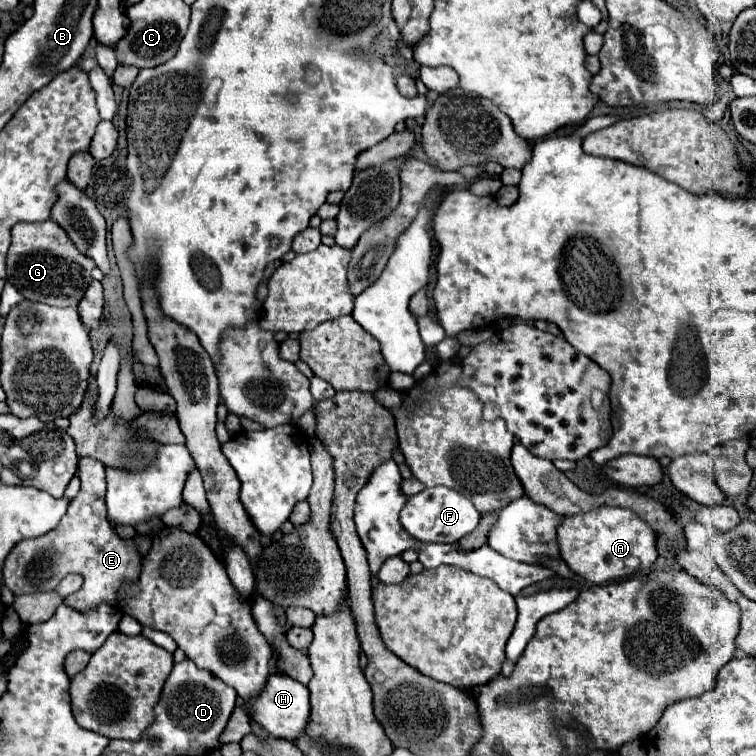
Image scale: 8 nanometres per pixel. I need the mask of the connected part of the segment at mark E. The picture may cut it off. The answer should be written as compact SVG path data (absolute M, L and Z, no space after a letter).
M80 458L78 476L82 488L78 496L70 502L68 512L62 516L60 524L38 538L28 538L18 542L4 562L4 584L16 594L48 592L54 590L60 580L76 572L84 576L84 586L64 599L64 603L80 612L94 610L98 604L116 604L116 592L122 582L134 582L140 574L140 554L136 542L124 540L116 534L106 516L106 474L100 462L92 458Z

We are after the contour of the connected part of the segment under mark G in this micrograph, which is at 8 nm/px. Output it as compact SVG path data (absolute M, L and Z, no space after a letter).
M50 218L40 224L20 222L12 228L12 244L8 250L6 266L6 280L12 282L26 300L58 308L76 308L92 282L92 268L96 264L92 262L92 258L84 256L60 228L60 224Z

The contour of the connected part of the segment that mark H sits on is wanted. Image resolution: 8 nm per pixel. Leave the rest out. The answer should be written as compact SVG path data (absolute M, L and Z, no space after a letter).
M272 672L268 676L268 682L264 684L260 696L256 696L248 702L242 702L242 706L248 712L248 716L274 738L296 740L304 732L304 726L308 724L308 718L310 718L310 692L298 680L294 680L286 674Z

